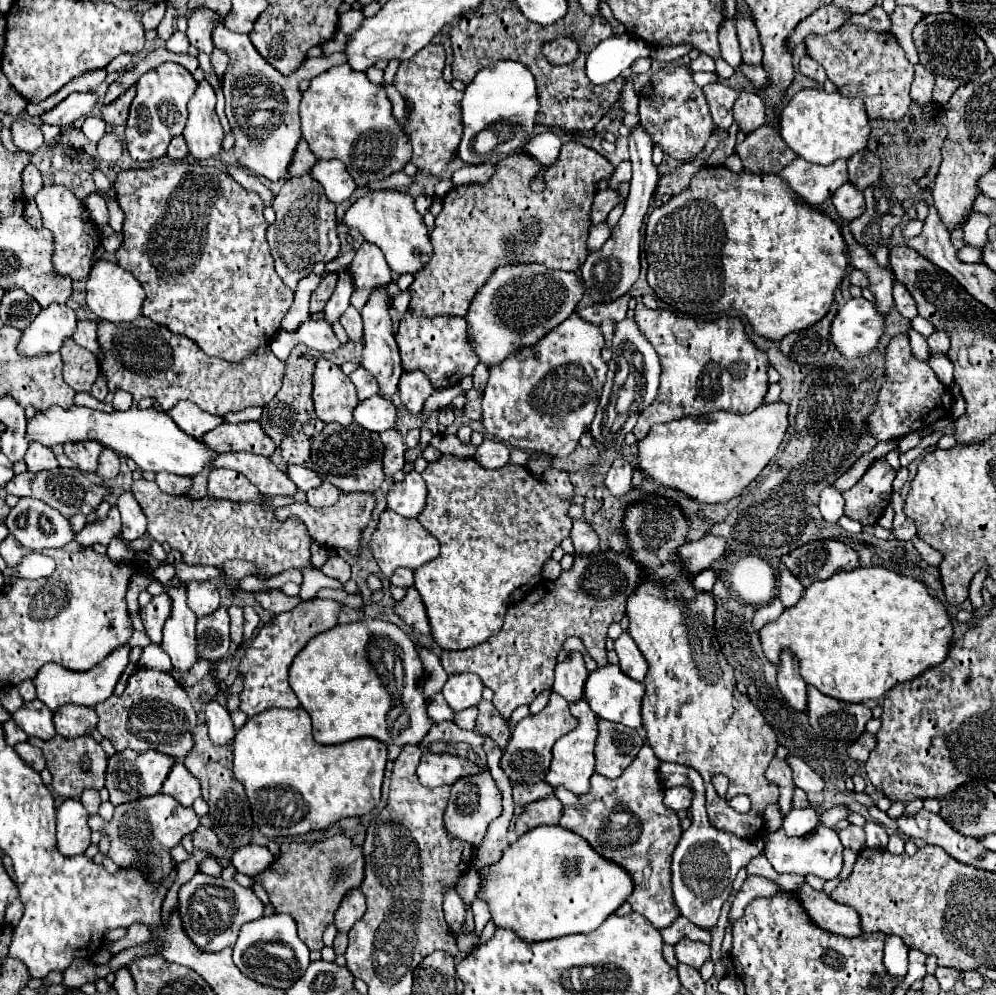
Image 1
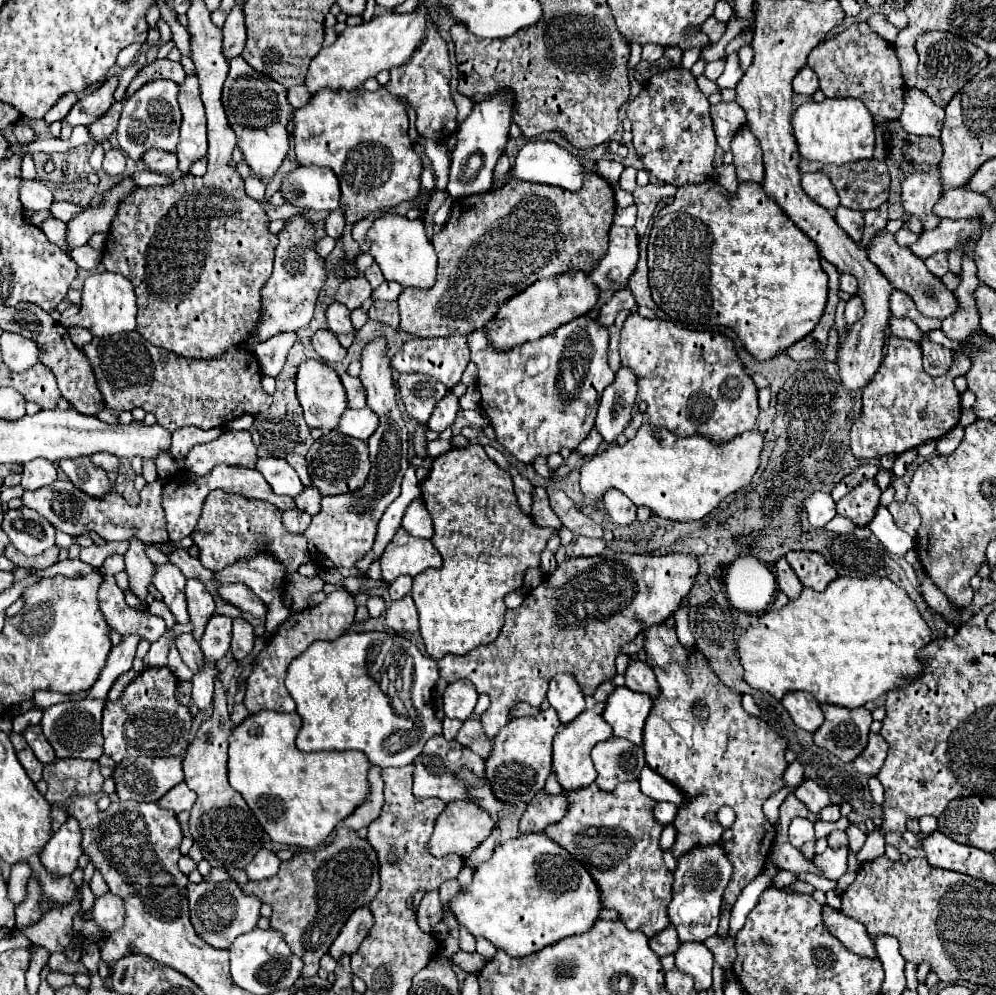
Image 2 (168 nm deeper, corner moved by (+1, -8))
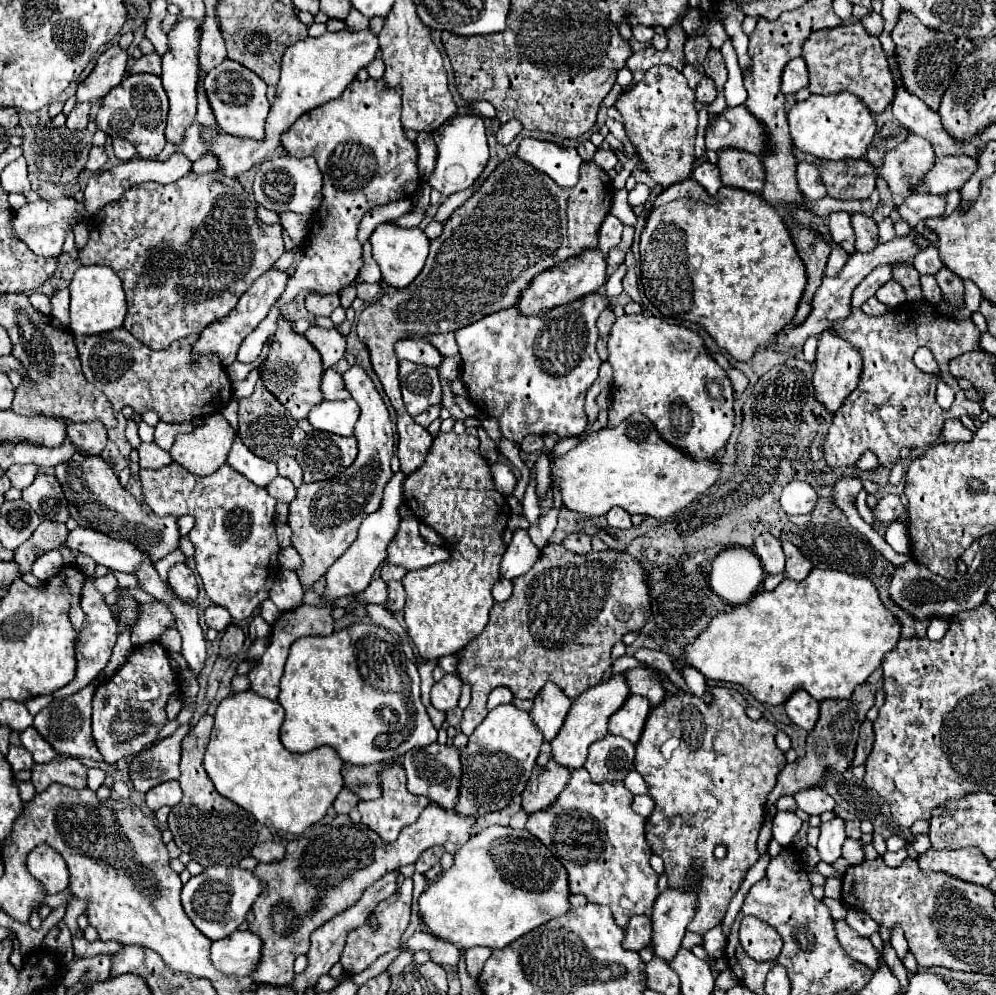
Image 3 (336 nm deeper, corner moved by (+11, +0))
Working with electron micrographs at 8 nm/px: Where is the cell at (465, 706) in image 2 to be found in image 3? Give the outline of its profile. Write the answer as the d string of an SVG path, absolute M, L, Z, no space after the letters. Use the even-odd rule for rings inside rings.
M445 674L439 682L435 682L431 690L431 704L443 712L453 710L459 702L463 682L457 674Z

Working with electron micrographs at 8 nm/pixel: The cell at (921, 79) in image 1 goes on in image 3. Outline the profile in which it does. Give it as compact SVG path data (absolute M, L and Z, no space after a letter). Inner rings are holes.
M899 86L893 98L893 116L901 126L911 130L913 134L923 136L933 144L935 156L949 154L967 154L977 158L977 148L973 142L951 142L951 136L943 130L939 114L931 110L921 98L909 92L905 86Z

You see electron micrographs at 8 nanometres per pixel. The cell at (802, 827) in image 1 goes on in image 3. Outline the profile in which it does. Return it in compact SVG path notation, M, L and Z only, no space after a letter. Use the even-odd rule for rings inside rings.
M777 812L773 818L773 838L781 846L789 846L801 828L801 818L793 812Z

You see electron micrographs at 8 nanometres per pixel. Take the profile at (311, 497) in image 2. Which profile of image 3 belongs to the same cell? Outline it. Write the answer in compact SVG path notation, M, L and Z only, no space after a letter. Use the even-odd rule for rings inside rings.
M277 476L275 482L271 482L271 486L267 486L267 492L269 492L277 502L285 502L285 504L293 502L293 500L295 500L295 494L297 494L293 482L291 482L289 478L283 478L283 476Z

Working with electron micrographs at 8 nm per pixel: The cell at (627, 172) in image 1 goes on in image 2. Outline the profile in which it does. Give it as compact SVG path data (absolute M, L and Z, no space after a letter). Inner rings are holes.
M626 167L624 171L622 172L620 179L619 179L619 185L620 187L632 194L637 186L636 183L636 176L637 176L637 170L633 167Z

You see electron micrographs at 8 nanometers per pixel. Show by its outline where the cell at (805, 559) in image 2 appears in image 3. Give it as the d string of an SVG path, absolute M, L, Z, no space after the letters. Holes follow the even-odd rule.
M783 542L783 552L787 556L787 566L785 566L785 574L793 580L805 580L809 576L809 572L813 570L813 564L799 552L799 548L791 542Z

